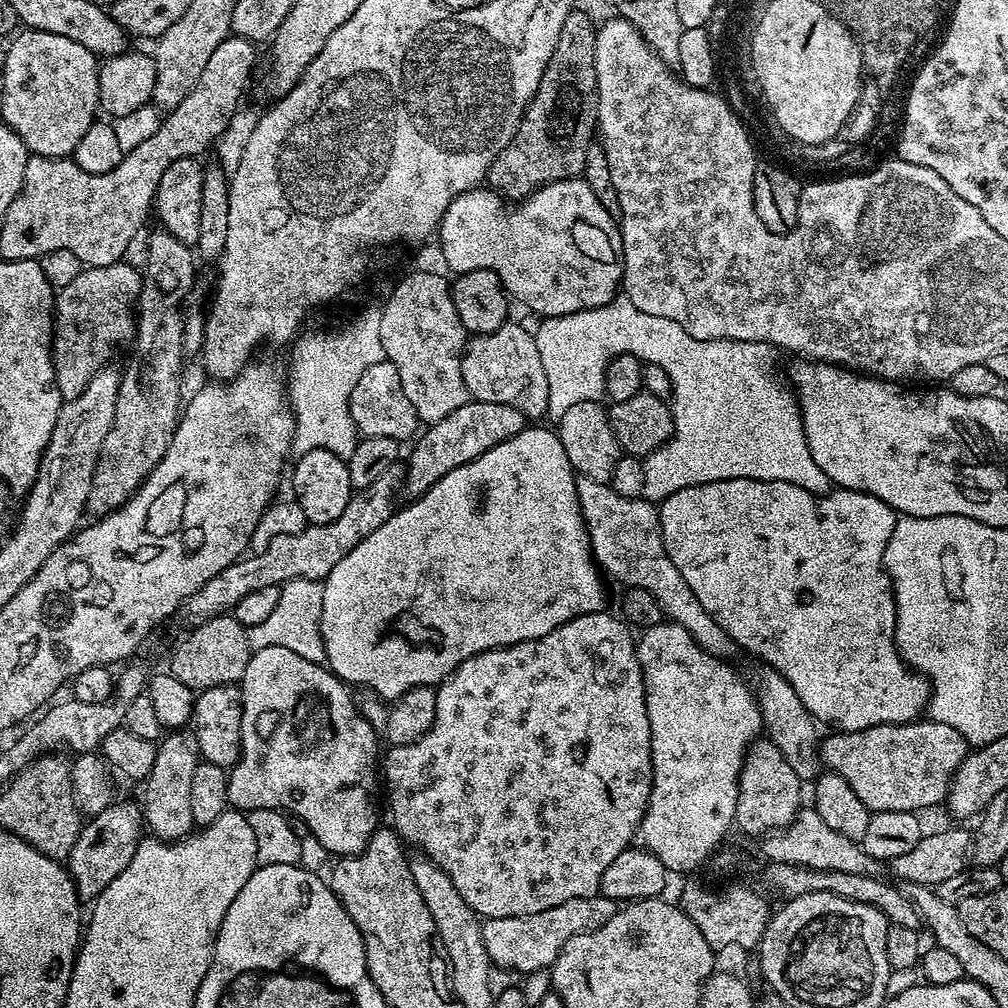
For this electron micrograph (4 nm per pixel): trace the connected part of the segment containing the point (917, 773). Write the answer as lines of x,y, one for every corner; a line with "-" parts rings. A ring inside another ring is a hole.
931,718
916,720
913,724
878,724
864,730
853,732
833,731
833,736
823,737
818,753
825,769
837,772
850,784
850,790
862,798
868,811
885,812
886,810
902,810
919,813
920,808
932,808
943,801
952,783
952,775
969,754
970,745
954,730
954,726
946,726

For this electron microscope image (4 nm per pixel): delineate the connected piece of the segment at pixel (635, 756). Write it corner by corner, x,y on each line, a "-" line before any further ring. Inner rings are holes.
605,610
602,612
591,612
585,616
575,616
570,622
550,630
550,634
546,634
537,640
518,642
517,644
511,644
508,648
491,648
489,652
479,652
476,656
466,658
456,665
456,669
436,688
436,713
434,714
434,722
427,734
422,738
418,738
412,744
398,744
389,747
387,749
389,751
388,757
385,760
383,757
384,780
388,783
388,804
392,807
391,827
400,835
400,839
404,841
405,845
412,846
412,844
420,843
424,847
421,848
423,855
433,860
442,870
446,870
446,874
450,874
450,882
454,882
454,887
458,890
458,894
462,894
462,898
466,898
466,906
474,909
476,915
484,920
510,918
511,916
529,916
530,914
538,914
542,910
550,910
554,906
562,906
562,902
570,902
570,898
591,898
597,895
602,882
602,874
606,874
606,866
610,866
610,862
614,862
614,858
618,858
618,854
622,854
630,847
634,837
640,831
640,823
644,817
644,811
648,805
650,790
652,789
650,718
646,710
644,679
640,673
640,663
636,657
634,636
631,636
633,633
630,631
629,625
619,615
613,614
611,616
610,612

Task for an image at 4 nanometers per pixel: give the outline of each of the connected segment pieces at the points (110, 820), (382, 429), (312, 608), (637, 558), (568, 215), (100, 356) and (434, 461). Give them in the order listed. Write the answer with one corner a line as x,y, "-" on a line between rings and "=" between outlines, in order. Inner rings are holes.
113,802
106,810
95,813
89,820
92,821
89,824
87,821
81,827
78,841
66,861
68,875
82,902
95,902
102,890
106,890
106,886
110,886
110,882
114,882
114,878
118,878
118,874
122,874
122,870
130,866
130,858
136,855
136,848
142,837
142,808
139,803
=
387,358
362,370
362,378
358,378
348,404
351,407
352,421
356,424
356,431
361,437
377,436
408,442
417,435
422,424
416,417
414,402
410,402
410,398
406,398
406,390
402,390
398,366
391,364
=
290,580
281,587
281,598
267,619
248,629
248,645
253,648
283,646
285,650
294,650
315,664
324,664
328,659
324,649
324,639
320,633
322,622
322,594
324,586
318,580
=
577,475
576,493
597,565
607,575
609,572
614,579
621,580
621,585
654,594
665,617
673,624
681,624
690,638
706,650
706,654
721,658
737,655
736,641
726,634
726,630
722,630
722,626
718,626
718,622
714,622
714,618
710,618
710,614
706,614
706,610
702,610
698,598
694,598
694,590
686,586
686,578
682,578
678,566
670,562
670,554
666,554
662,538
657,505
643,498
622,498
622,494
614,494
611,483
594,482
594,478
582,475
=
584,178
556,180
553,184
542,184
531,196
521,199
515,205
517,208
508,209
502,201
504,200
495,191
489,190
484,186
477,186
471,192
464,192
458,198
454,198
454,202
450,202
450,206
440,223
438,237
440,236
440,252
444,255
444,260
448,263
448,268
452,271
452,274
469,272
470,270
478,270
479,268
494,270
494,274
498,274
498,278
503,282
504,290
508,293
509,297
515,303
517,300
518,303
525,304
528,307
527,311
529,313
541,318
565,316
566,314
597,308
616,299
618,293
621,291
624,279
624,247
622,246
622,238
620,237
620,226
617,217
613,213
611,216
604,209
603,202
596,197
595,190
584,181
=
121,262
97,268
85,267
70,282
70,286
59,289
54,296
54,335
52,337
52,365
56,368
56,385
61,401
73,400
87,388
91,379
105,371
113,363
112,349
116,344
125,343
131,337
130,305
139,302
136,292
139,280
136,274
139,267
135,263
=
469,399
467,404
458,406
454,414
446,414
446,418
442,418
436,424
427,425
419,433
418,439
411,445
413,448
408,460
406,456
402,492
405,492
408,498
424,496
426,490
430,490
434,482
438,482
438,478
486,454
486,450
498,446
498,442
506,442
506,438
514,438
514,434
518,434
525,427
526,417
514,406

